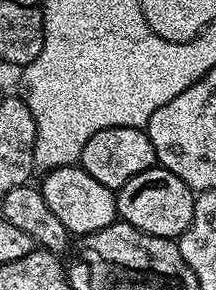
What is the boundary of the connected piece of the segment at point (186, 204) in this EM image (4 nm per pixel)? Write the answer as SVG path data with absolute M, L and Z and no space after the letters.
M156 167L141 171L141 175L133 175L129 183L125 183L117 190L115 202L119 208L121 220L137 227L137 231L177 239L187 230L193 219L196 196L196 190L181 183L181 179L173 175L173 171Z

